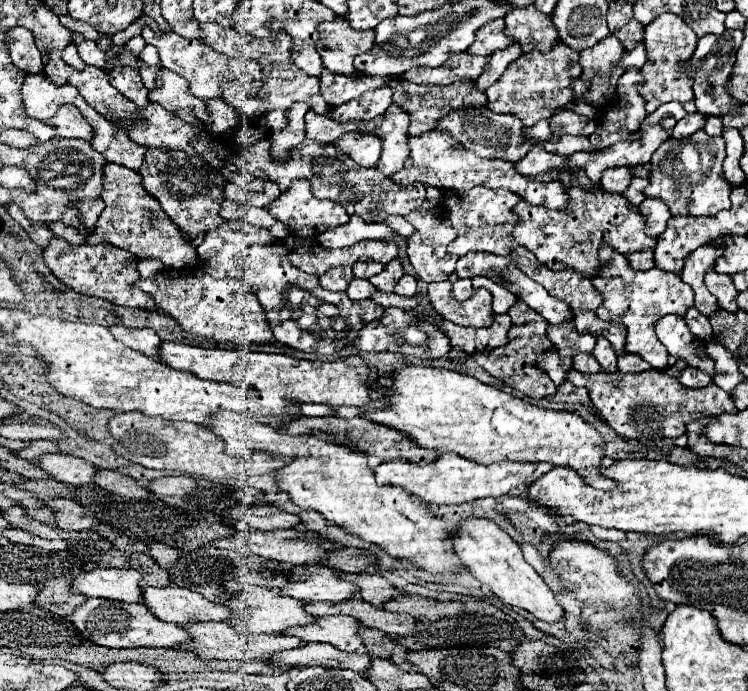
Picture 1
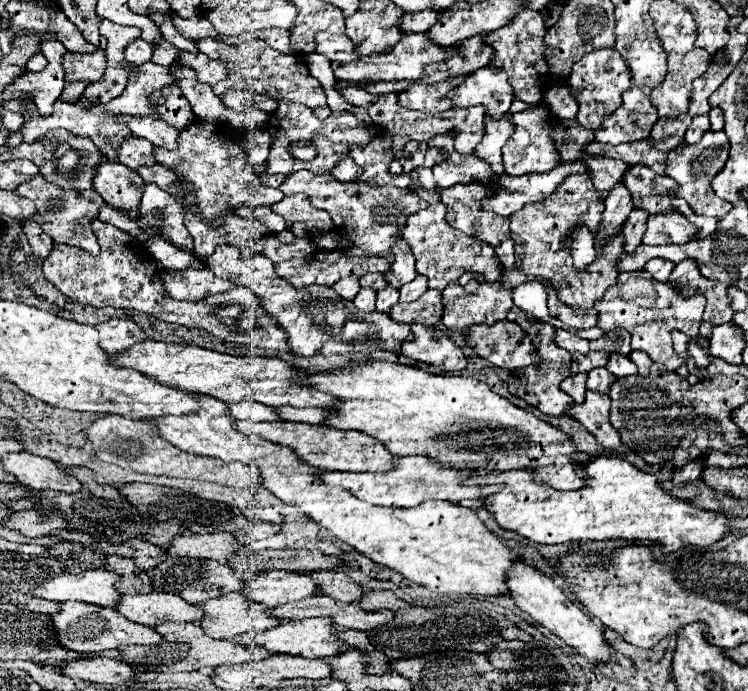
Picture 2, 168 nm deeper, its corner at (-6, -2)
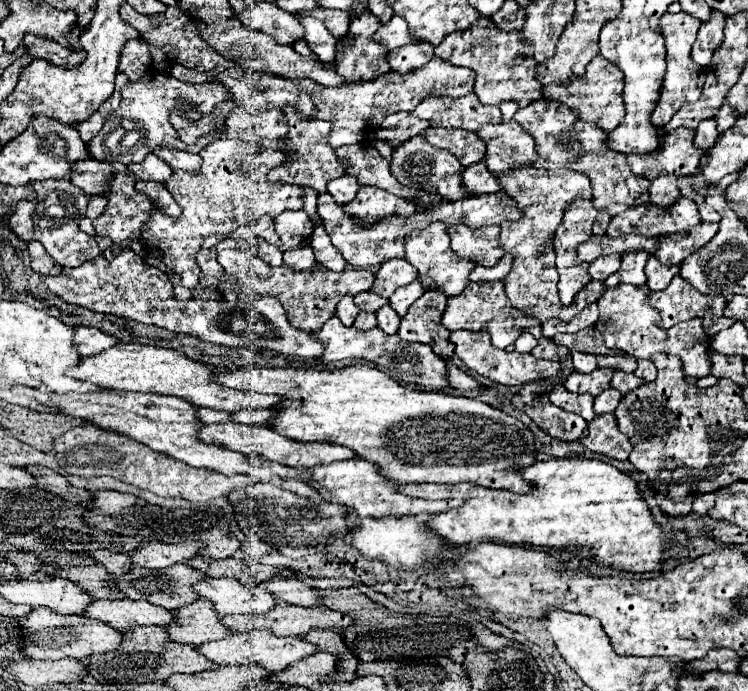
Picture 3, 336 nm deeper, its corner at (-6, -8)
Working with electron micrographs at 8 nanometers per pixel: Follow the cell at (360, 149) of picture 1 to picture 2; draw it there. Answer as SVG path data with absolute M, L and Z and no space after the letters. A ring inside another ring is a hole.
M342 156L340 162L332 168L332 174L334 174L338 180L346 182L346 180L354 180L354 178L358 178L358 176L362 174L362 168L360 168L356 162L352 162L352 158Z

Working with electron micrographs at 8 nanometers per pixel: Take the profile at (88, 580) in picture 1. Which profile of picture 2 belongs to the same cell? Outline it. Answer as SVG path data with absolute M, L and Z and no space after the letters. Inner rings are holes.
M104 568L86 570L80 574L64 574L54 580L48 580L46 584L38 586L34 594L46 600L56 600L56 602L78 600L78 602L114 608L122 598L120 592L116 590L118 580L120 580L120 574Z

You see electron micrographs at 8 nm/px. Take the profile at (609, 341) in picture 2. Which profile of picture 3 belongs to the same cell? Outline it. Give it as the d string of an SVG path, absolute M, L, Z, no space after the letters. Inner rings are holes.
M628 354L624 356L598 356L600 368L612 368L612 370L622 370L622 372L634 372L636 370L636 360Z

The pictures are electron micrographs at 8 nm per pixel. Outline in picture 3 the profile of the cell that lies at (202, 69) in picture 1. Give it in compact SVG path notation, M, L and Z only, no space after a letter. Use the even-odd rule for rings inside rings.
M142 38L128 40L122 48L118 72L124 74L128 80L136 82L146 75L151 64L148 45Z

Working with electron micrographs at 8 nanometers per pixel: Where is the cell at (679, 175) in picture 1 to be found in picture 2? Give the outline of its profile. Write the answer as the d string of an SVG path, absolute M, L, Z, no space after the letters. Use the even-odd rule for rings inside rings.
M708 130L698 144L692 144L692 146L686 144L680 152L674 152L674 150L668 152L668 158L666 158L666 176L674 178L678 182L678 186L680 186L670 196L684 198L696 214L712 216L712 218L724 218L732 210L732 202L718 198L714 194L710 182L724 168L724 164L728 160L728 150L730 150L728 136L724 132L712 132L712 130Z

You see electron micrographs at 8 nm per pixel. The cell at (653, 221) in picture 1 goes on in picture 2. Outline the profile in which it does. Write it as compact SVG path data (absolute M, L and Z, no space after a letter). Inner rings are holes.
M666 210L664 214L652 214L646 222L644 244L686 244L694 238L696 230L692 224L678 212Z

